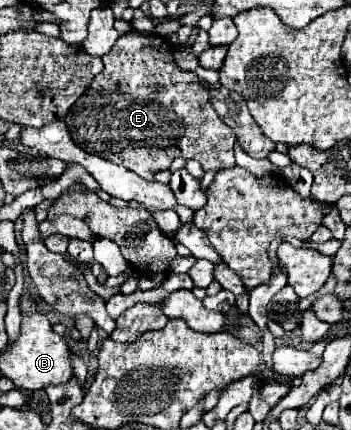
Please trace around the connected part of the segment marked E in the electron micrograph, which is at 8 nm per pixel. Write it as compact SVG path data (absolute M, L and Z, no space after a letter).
M130 31L114 43L112 51L106 53L102 61L104 71L92 79L88 91L64 117L70 137L76 145L92 155L100 155L106 161L124 165L148 181L152 181L154 173L166 171L176 157L196 159L204 167L204 171L216 171L236 165L232 151L236 143L234 131L228 129L228 125L216 115L210 103L210 91L202 87L198 75L176 67L174 47L166 37Z

